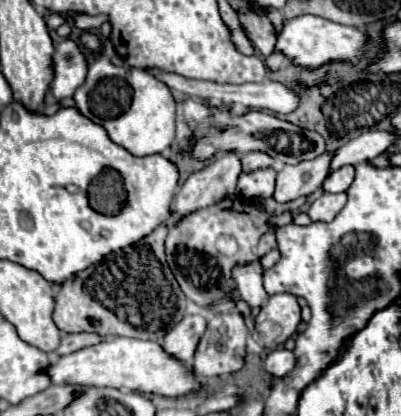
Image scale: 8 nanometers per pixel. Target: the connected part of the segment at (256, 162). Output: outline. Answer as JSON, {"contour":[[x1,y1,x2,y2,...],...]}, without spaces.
{"contour":[[249,151,241,155,241,163,243,163,243,171,255,171,255,169,265,169,271,167,275,159,271,159,271,155,263,155,261,151]]}

